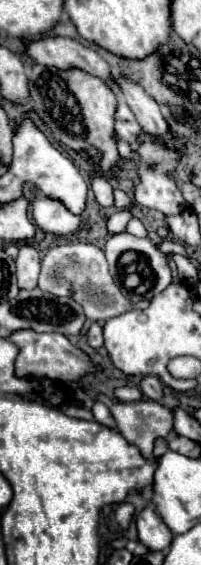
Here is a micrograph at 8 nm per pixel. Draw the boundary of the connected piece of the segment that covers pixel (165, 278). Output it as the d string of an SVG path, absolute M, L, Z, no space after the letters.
M122 232L122 234L114 234L114 236L110 236L108 238L108 242L106 242L106 248L104 248L104 254L106 254L106 260L108 260L108 264L110 264L110 274L112 274L112 278L114 278L114 282L118 284L118 286L122 286L122 290L128 294L128 296L132 296L132 288L128 288L128 278L132 276L132 274L136 274L138 278L140 278L140 282L144 282L144 280L148 280L150 282L150 296L154 296L154 294L160 294L166 286L170 286L172 284L172 270L170 270L170 266L168 266L168 260L166 260L166 256L148 240L148 238L136 238L136 236L130 236L130 234L126 234L126 232Z

